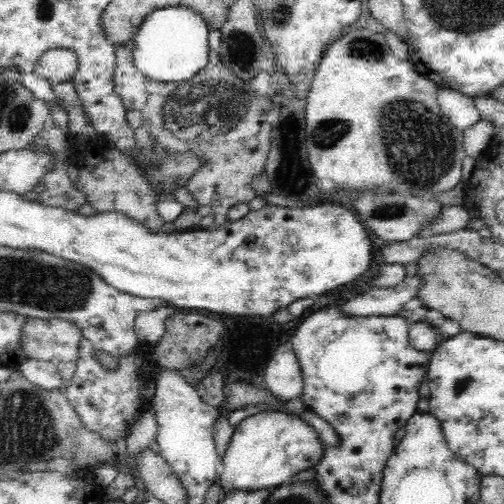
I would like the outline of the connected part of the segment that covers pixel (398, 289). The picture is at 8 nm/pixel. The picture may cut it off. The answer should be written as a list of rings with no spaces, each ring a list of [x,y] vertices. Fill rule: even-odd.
[[[422,276],[407,277],[401,284],[390,288],[369,288],[368,292],[352,298],[344,308],[350,316],[396,315],[423,288]]]

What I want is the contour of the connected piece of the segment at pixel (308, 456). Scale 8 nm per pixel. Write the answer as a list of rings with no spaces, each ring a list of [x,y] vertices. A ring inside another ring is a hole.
[[[266,410],[258,412],[244,418],[235,428],[228,444],[226,454],[224,454],[224,474],[222,474],[222,484],[226,490],[253,491],[262,486],[278,486],[282,482],[298,476],[300,472],[312,468],[322,460],[323,453],[326,452],[326,445],[320,441],[320,434],[316,428],[306,423],[302,417],[284,411]]]

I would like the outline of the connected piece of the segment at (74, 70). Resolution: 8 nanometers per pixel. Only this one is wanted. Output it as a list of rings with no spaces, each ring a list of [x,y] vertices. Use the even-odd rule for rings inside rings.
[[[68,48],[48,49],[35,67],[35,74],[45,78],[50,84],[75,81],[79,78],[80,65],[73,50]]]

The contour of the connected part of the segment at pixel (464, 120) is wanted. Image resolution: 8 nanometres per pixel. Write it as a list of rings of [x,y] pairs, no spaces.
[[[438,87],[436,93],[441,114],[447,116],[458,131],[462,132],[481,118],[475,107],[475,99],[444,87]]]

